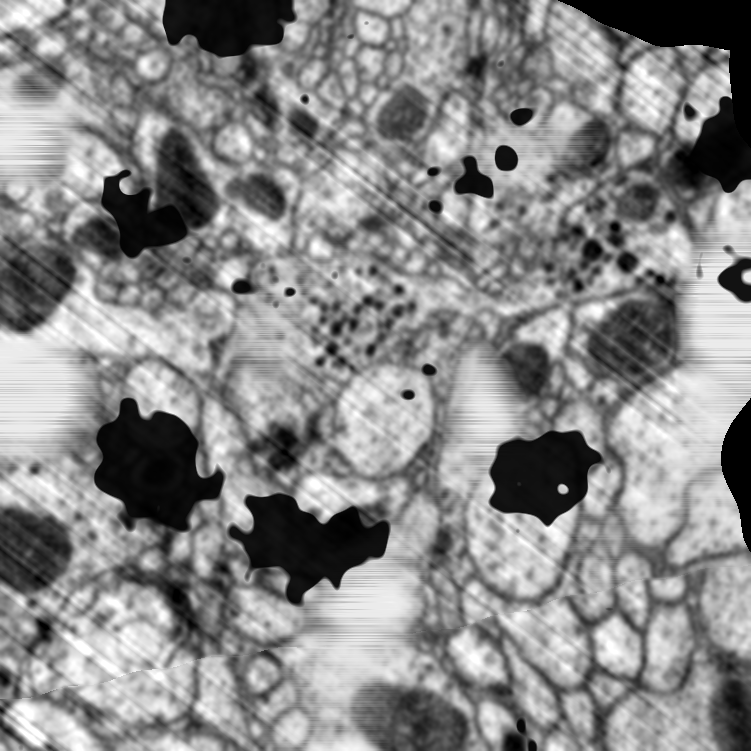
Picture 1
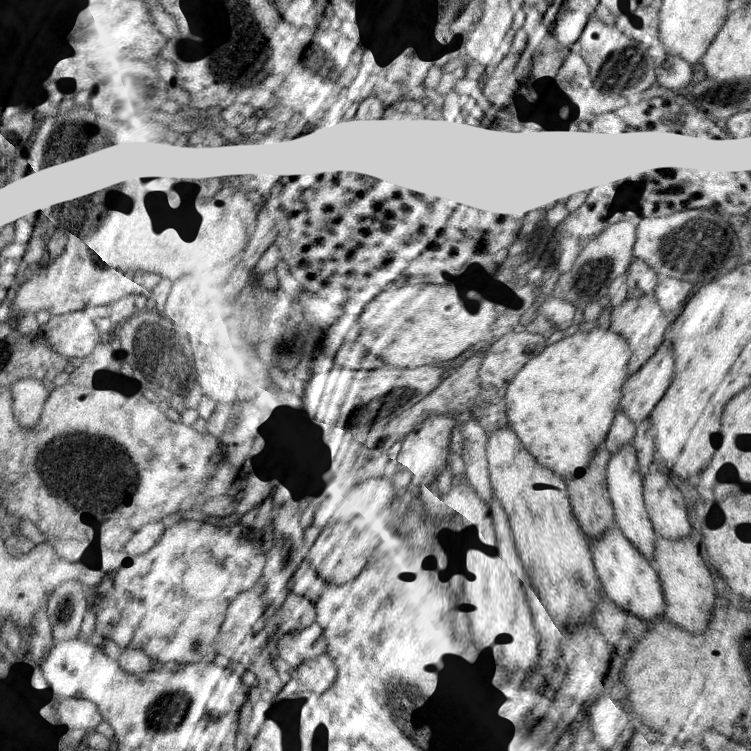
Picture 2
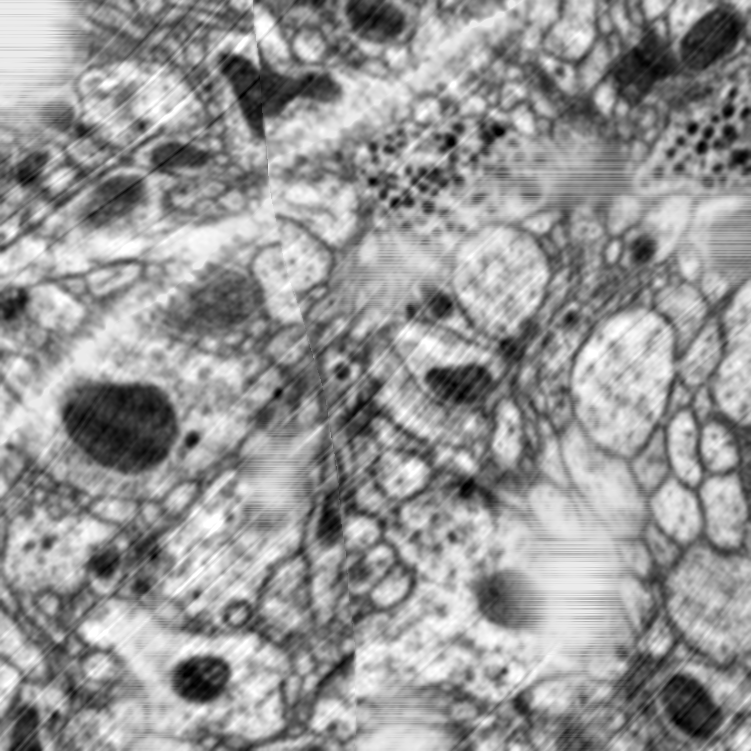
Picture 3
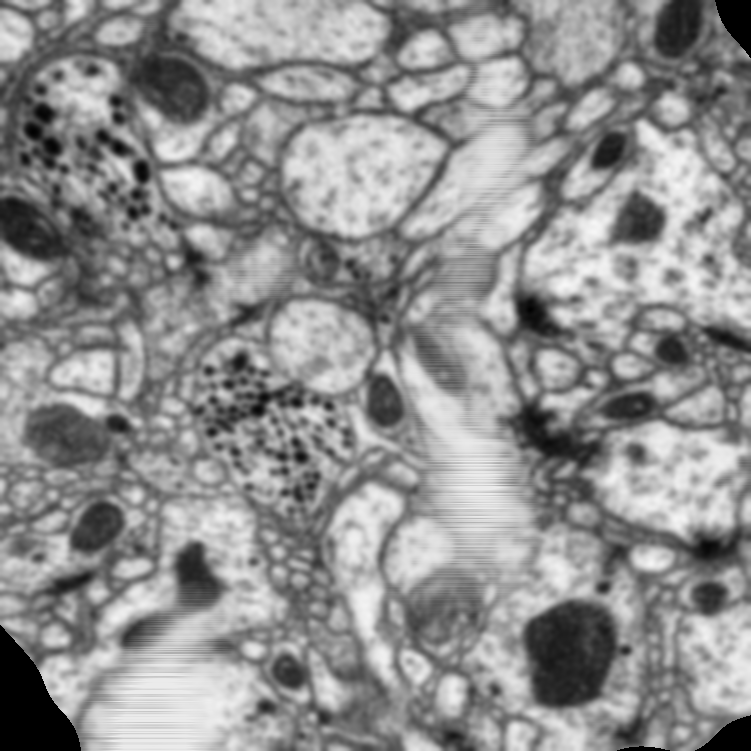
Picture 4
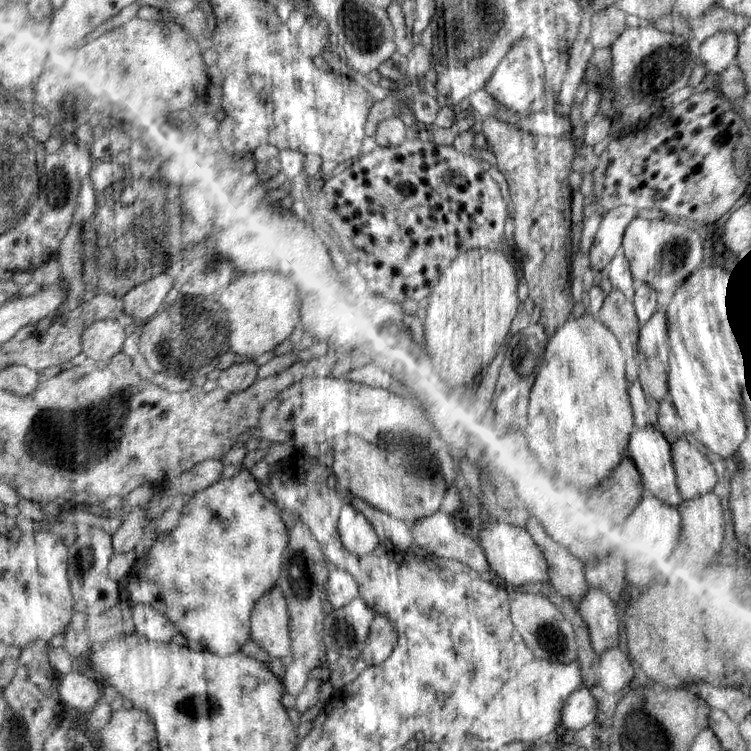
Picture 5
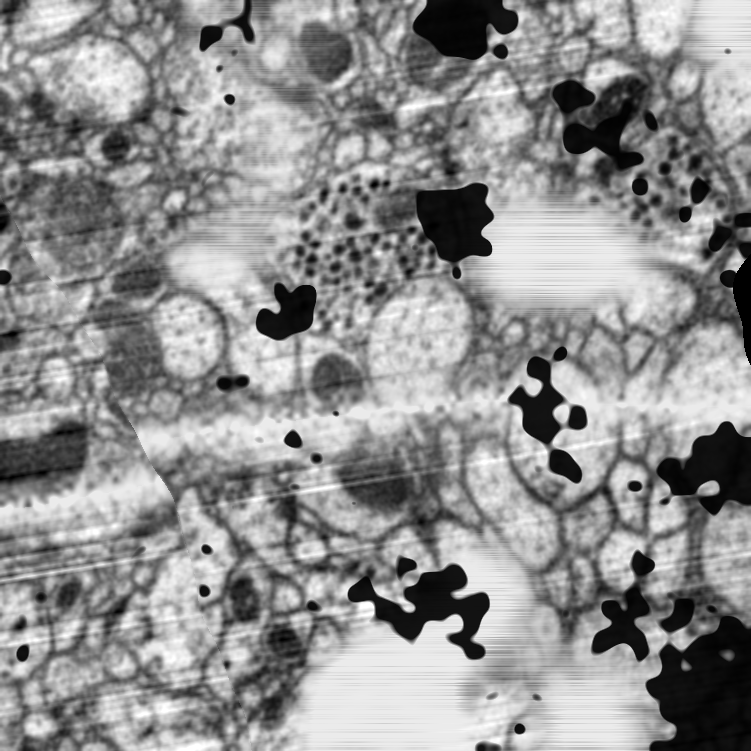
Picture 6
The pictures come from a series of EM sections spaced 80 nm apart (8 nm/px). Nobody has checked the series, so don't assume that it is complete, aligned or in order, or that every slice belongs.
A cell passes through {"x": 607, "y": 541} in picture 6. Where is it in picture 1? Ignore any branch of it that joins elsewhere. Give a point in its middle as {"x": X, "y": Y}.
{"x": 617, "y": 645}

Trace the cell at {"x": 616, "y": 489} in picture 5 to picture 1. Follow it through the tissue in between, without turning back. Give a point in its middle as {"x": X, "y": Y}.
{"x": 594, "y": 600}

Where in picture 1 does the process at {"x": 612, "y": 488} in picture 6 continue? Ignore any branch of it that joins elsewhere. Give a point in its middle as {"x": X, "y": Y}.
{"x": 596, "y": 578}

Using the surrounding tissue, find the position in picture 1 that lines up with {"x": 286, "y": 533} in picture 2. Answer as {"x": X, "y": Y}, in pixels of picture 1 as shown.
{"x": 208, "y": 590}

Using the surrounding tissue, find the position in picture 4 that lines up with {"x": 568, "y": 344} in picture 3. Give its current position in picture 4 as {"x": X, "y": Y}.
{"x": 342, "y": 251}

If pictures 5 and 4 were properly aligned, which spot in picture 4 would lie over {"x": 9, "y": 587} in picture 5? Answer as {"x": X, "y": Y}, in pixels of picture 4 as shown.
{"x": 735, "y": 668}

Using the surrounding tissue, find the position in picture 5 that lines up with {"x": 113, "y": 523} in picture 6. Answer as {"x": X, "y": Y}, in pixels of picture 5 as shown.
{"x": 133, "y": 474}

